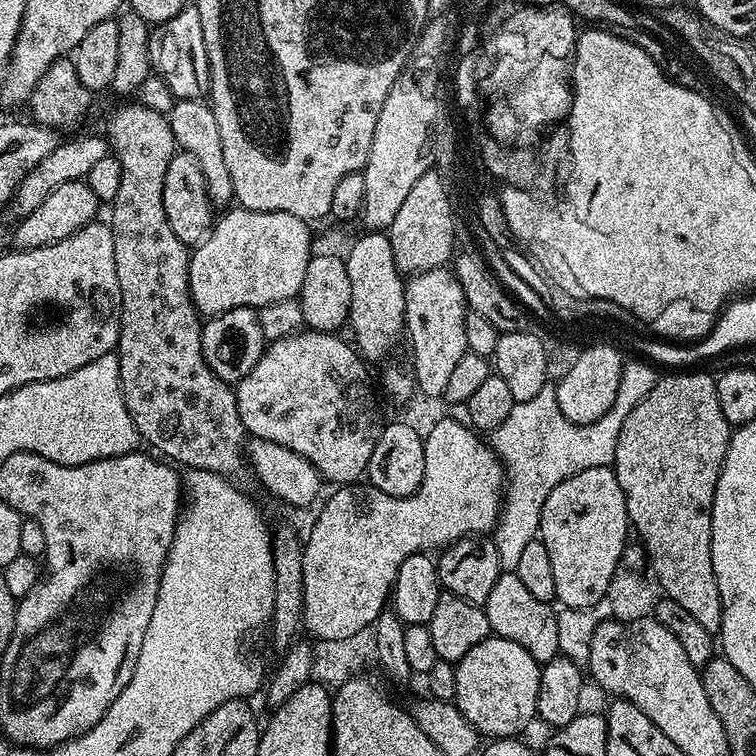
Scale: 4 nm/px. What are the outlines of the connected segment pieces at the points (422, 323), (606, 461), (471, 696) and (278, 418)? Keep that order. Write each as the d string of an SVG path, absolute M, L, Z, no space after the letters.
M447 267L431 272L419 271L404 286L404 323L406 336L412 339L412 356L416 359L416 385L428 396L443 397L446 382L466 346L466 318L462 286Z
M629 359L625 363L614 406L593 424L575 424L567 420L556 401L555 387L549 386L543 388L536 397L530 398L530 402L516 403L510 410L506 422L502 422L502 426L498 426L498 430L491 437L491 447L500 457L506 475L506 493L502 500L500 518L494 529L496 549L503 571L515 572L524 547L537 539L542 518L542 506L546 502L546 498L550 498L550 490L554 490L554 486L558 486L558 482L562 482L567 476L573 476L582 470L615 465L618 434L622 430L622 422L626 422L630 410L634 410L634 406L638 406L638 402L642 402L642 398L646 398L646 394L650 394L650 390L656 385L658 379L658 372L655 372L657 369L647 359L635 359Z
M489 634L461 660L455 661L455 666L458 678L454 701L456 709L485 737L519 737L526 724L537 717L541 665L530 658L530 654L526 654L518 642Z
M300 330L295 335L273 340L265 347L254 370L234 388L238 414L249 437L278 442L278 446L302 454L325 481L333 480L336 486L357 483L367 473L370 454L374 454L382 427L380 412L376 409L378 396L372 393L365 357L349 341L348 345L340 338L330 332Z

